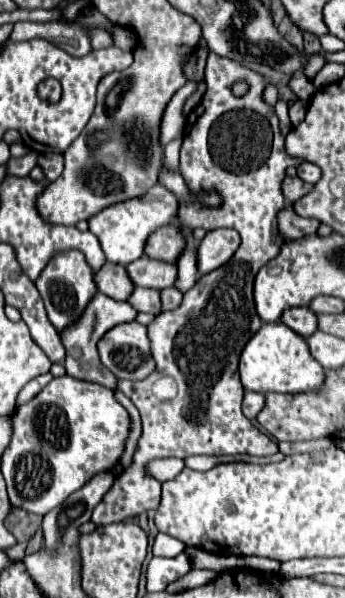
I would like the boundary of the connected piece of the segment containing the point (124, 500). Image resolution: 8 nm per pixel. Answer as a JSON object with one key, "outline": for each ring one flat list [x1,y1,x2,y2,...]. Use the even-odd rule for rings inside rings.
{"outline":[[215,52,209,54,207,58,207,68,205,68,205,82,207,90,203,94,203,100,199,106,191,110,187,116,187,126,185,126,185,136,183,136,183,146,181,146,181,176,185,178,185,184,191,192,191,200,183,202,179,208,179,222,187,228,205,228,205,230,215,230,215,228,237,228,241,234,241,246,235,252,235,256,223,264,221,268,201,276,195,286,185,294,183,304,171,312,161,312,149,326,149,340,151,340,151,352,157,362,157,370,153,376,131,382,131,380,117,380,117,388,127,394,133,404,141,412,143,420,143,436,139,440,139,448,133,456,133,464,127,472,121,472,113,484,113,488,105,494,105,498,97,504,93,510,93,522,99,526,107,526,113,522,123,522,125,518,139,516,141,512,155,510,161,502,161,482,149,476,147,464,157,458,187,458,193,454,251,454,251,456,269,456,279,452,277,442,261,432,257,426,251,424,249,418,243,416,241,412,241,402,243,402,243,384,239,380,239,356,243,352,243,346,251,336,261,328,259,314,255,312,255,300,253,300,253,280,263,264,273,260,279,254,279,248,285,244,285,238,277,230,277,212,283,208,283,190,281,184,285,180,285,172,289,166,299,168,303,164,303,158,293,158,285,150,285,136,281,134,279,128,279,118,275,114,275,108,263,100,263,90,265,90,265,78,239,64,237,60,231,58,221,58,215,56],[237,80,247,80,249,82,249,92,243,98,235,98,231,94,231,84],[203,192,217,192,221,196,219,206,205,206,199,196],[161,376,171,376,177,386,179,394,173,400,161,402,155,398,151,392,151,386,157,378]]}

